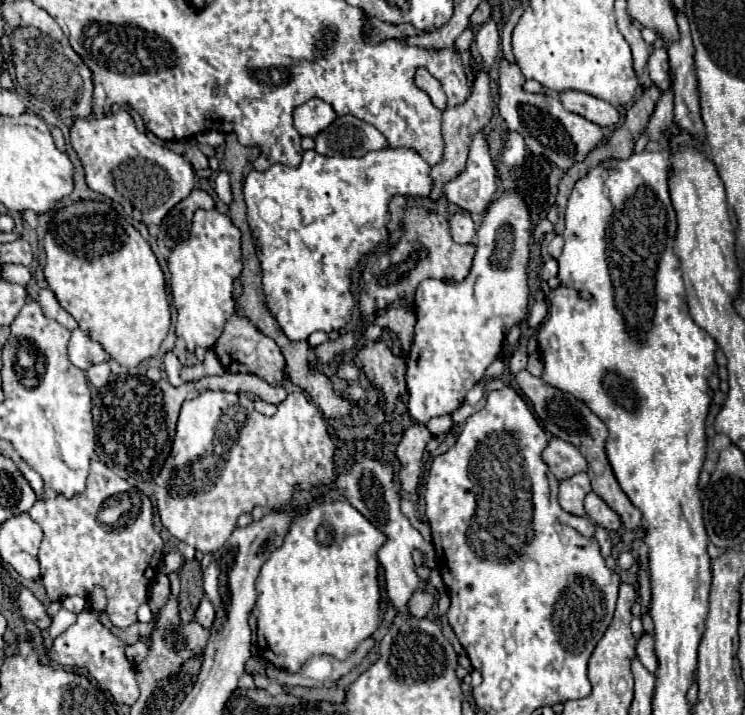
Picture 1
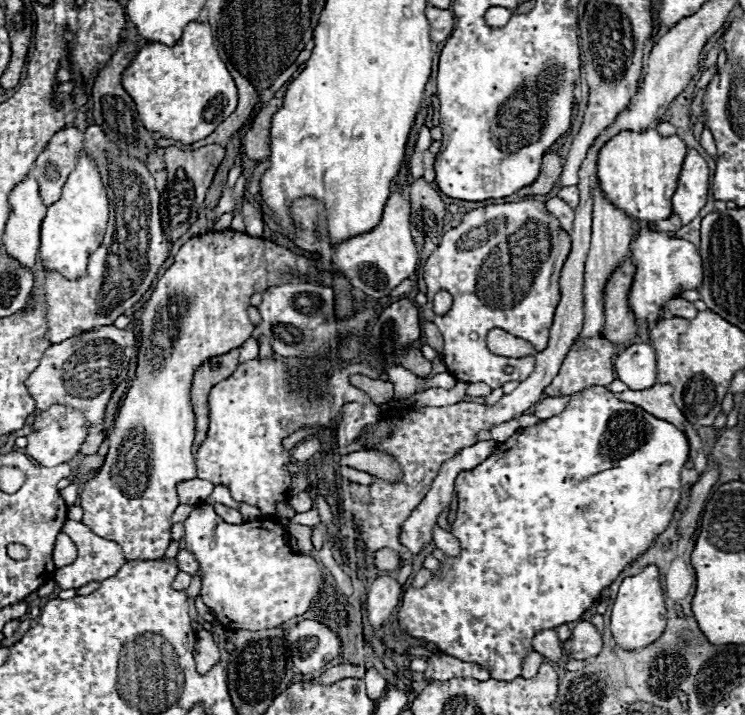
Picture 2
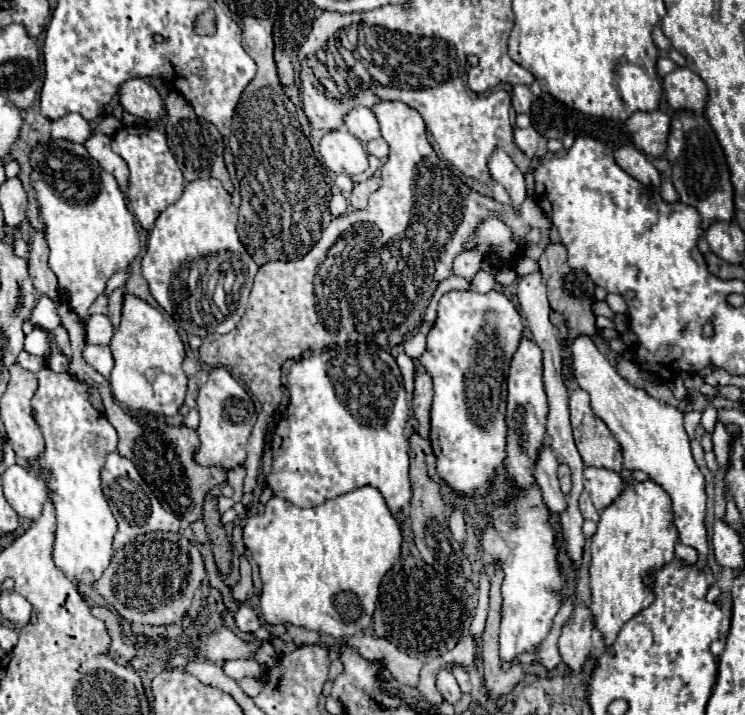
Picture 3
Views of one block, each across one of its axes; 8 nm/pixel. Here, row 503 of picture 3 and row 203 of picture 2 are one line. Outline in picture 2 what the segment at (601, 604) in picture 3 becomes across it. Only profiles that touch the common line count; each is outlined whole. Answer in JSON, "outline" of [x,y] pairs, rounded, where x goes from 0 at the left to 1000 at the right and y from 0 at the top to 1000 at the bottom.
{"outline":[[[835,182],[803,213],[803,252],[813,277],[851,308],[883,310],[902,299],[902,271],[921,221],[921,201],[910,190],[886,190],[881,182]]]}

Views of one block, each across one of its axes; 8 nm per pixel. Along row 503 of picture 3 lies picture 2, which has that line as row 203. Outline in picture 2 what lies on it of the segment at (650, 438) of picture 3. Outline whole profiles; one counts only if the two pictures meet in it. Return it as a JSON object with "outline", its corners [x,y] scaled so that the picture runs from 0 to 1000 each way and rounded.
{"outline":[[[923,210],[910,249],[910,263],[902,274],[902,299],[907,299],[915,313],[929,310],[948,288],[950,260],[953,243],[948,224],[934,210]]]}

